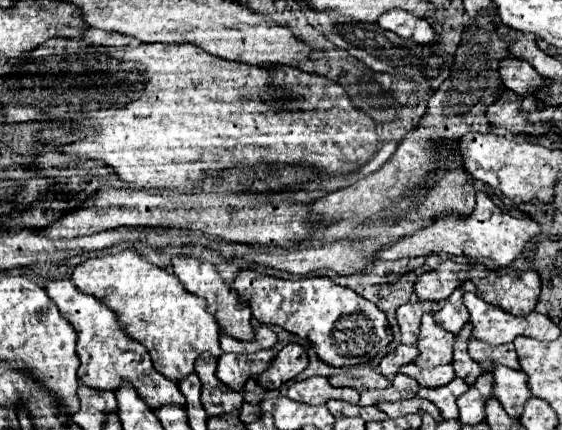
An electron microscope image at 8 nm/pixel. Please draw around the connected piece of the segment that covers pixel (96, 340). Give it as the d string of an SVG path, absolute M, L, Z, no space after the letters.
M68 278L46 280L46 292L56 302L62 316L66 318L66 322L70 322L70 326L78 336L76 340L76 354L80 358L78 380L82 380L82 384L94 390L116 392L118 386L122 386L122 382L130 382L138 390L138 396L146 400L150 410L154 410L154 406L168 406L168 404L186 408L186 400L178 390L178 386L154 370L146 348L122 332L116 314L110 312L100 300L82 294Z

